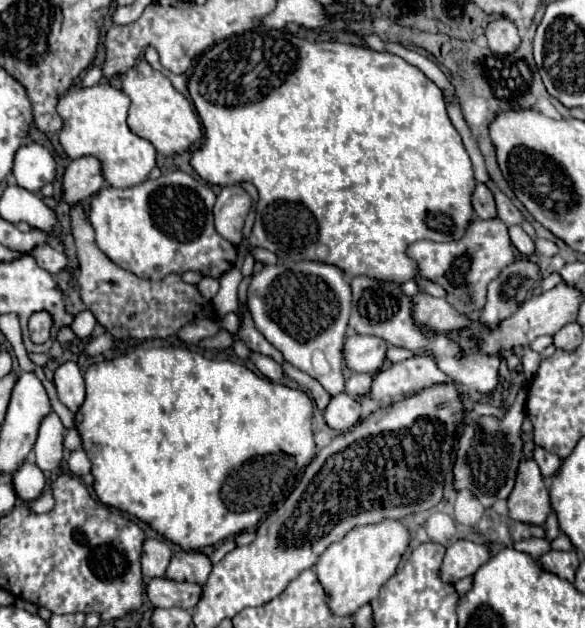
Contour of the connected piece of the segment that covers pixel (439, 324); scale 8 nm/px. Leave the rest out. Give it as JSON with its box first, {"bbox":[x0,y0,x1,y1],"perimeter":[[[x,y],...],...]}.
{"bbox":[415,294,473,332],"perimeter":[[[429,294],[415,296],[415,320],[421,326],[439,332],[459,332],[473,324],[473,320],[467,314],[455,310],[447,298],[435,298]]]}

